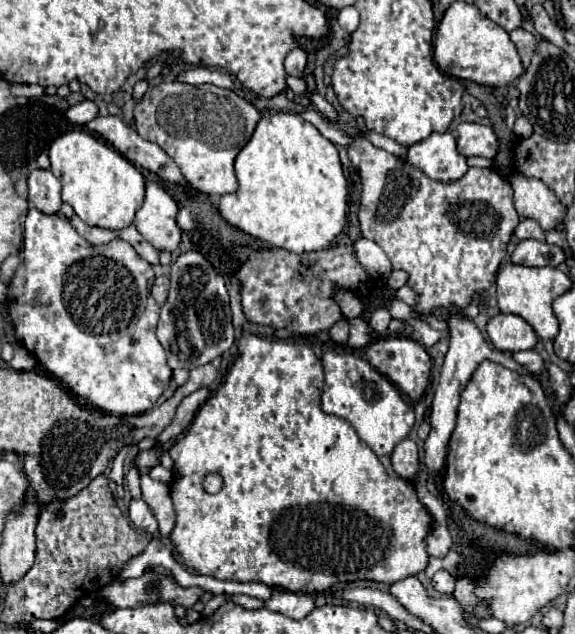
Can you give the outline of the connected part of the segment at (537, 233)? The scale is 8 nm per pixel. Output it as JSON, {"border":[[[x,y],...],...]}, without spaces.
{"border":[[[524,218],[520,220],[518,228],[514,230],[514,234],[520,238],[520,240],[526,240],[526,238],[534,238],[534,240],[544,240],[544,230],[540,228],[538,222],[532,222],[532,218]]]}

